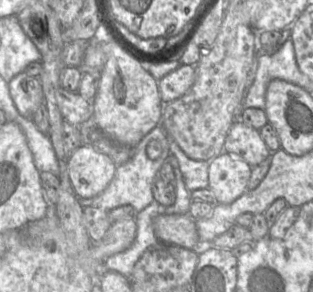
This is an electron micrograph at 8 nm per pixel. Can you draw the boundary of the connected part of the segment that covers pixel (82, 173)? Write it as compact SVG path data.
M82 145L67 158L67 169L78 198L97 196L109 185L117 165L90 145Z

